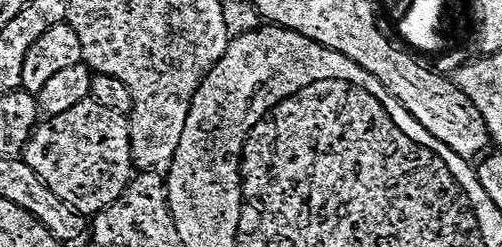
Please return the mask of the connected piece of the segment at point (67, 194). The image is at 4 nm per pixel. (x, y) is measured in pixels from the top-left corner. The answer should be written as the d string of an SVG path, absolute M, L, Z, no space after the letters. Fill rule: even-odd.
M85 98L73 105L73 109L65 109L65 113L44 118L31 132L21 157L72 209L80 213L100 211L110 205L133 178L128 116L97 105L93 98Z

